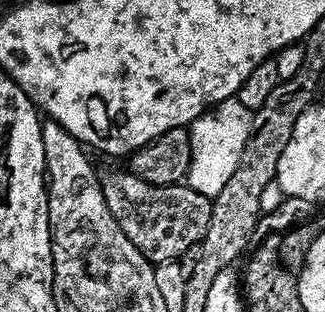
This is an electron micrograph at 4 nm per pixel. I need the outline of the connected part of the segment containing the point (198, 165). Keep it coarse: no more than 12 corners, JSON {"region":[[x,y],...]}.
{"region":[[236,97],[188,127],[186,185],[211,199],[236,171],[253,112]]}

